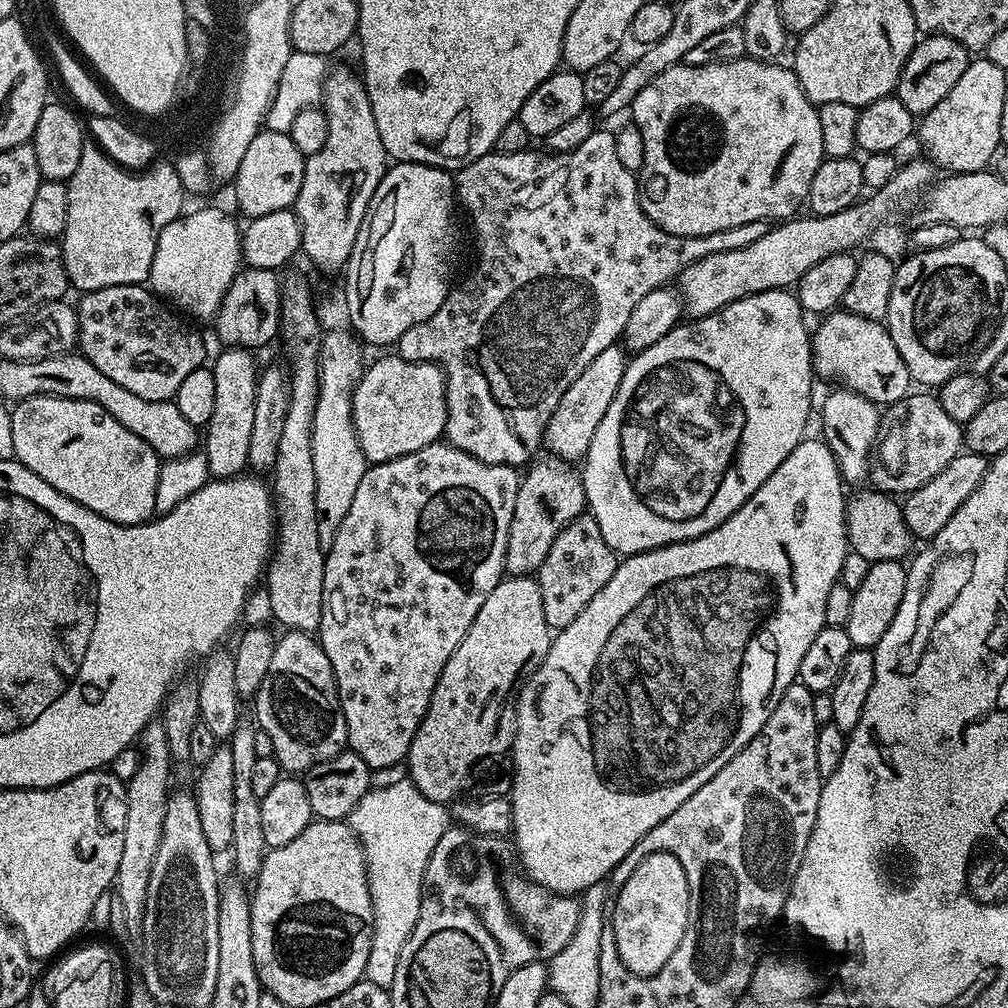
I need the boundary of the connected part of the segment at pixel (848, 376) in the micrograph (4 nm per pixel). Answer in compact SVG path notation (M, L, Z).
M833 310L823 317L824 320L817 328L811 333L810 339L812 341L812 366L817 377L825 376L828 380L840 380L836 382L844 383L847 387L853 391L860 393L860 395L867 397L868 400L872 401L878 406L887 406L889 404L897 404L903 396L909 395L910 387L913 383L912 375L908 373L908 367L906 362L902 362L902 354L898 354L898 346L894 346L894 338L890 338L887 327L881 321L871 320L865 316L859 316L854 312L847 310Z

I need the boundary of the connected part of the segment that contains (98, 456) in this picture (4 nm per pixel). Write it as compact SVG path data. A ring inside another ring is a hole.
M27 396L11 409L11 414L15 459L38 474L38 478L54 486L54 490L119 524L142 524L153 519L161 457L98 402L75 400L70 396Z

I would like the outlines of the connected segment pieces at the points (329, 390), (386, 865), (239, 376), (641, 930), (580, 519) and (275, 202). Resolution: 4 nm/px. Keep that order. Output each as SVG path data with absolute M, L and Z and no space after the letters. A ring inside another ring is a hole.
M336 328L333 332L325 331L320 341L320 389L318 402L314 406L312 426L314 470L318 485L318 538L325 550L334 542L338 526L342 526L342 518L346 518L347 512L350 511L350 502L354 502L358 482L362 482L362 474L366 474L370 466L364 457L364 450L352 421L352 389L365 371L366 359L364 360L364 352L360 349L362 344L356 332L344 328Z
M411 779L373 787L354 806L350 823L368 862L368 885L374 910L370 958L366 958L364 975L367 980L391 989L402 946L410 938L418 922L423 894L423 874L438 840L450 827L450 812L445 805L426 798Z
M228 346L222 351L211 367L214 374L214 414L210 414L210 422L206 425L205 432L208 433L202 436L202 450L208 459L208 470L216 478L235 476L249 465L258 379L256 360L247 347Z
M655 852L642 858L638 870L626 878L626 882L619 885L616 905L610 908L610 927L614 934L616 949L622 962L634 974L639 976L653 976L670 962L670 954L678 950L678 942L682 942L682 934L686 934L688 925L688 907L690 906L690 890L686 882L686 870L682 870L682 862L669 852Z
M581 514L571 520L554 538L550 554L538 569L538 579L542 590L542 610L546 610L549 629L559 630L570 626L578 614L610 582L618 563L618 553L609 546L602 536L600 523L591 514Z
M262 130L250 142L246 154L242 157L242 166L238 166L238 174L234 177L236 184L236 204L245 212L245 217L270 214L274 210L292 208L298 198L298 190L302 190L302 174L304 173L304 161L306 157L298 150L298 146L284 130Z

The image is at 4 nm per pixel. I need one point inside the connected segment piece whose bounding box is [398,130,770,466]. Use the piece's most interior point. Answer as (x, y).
(566, 249)

